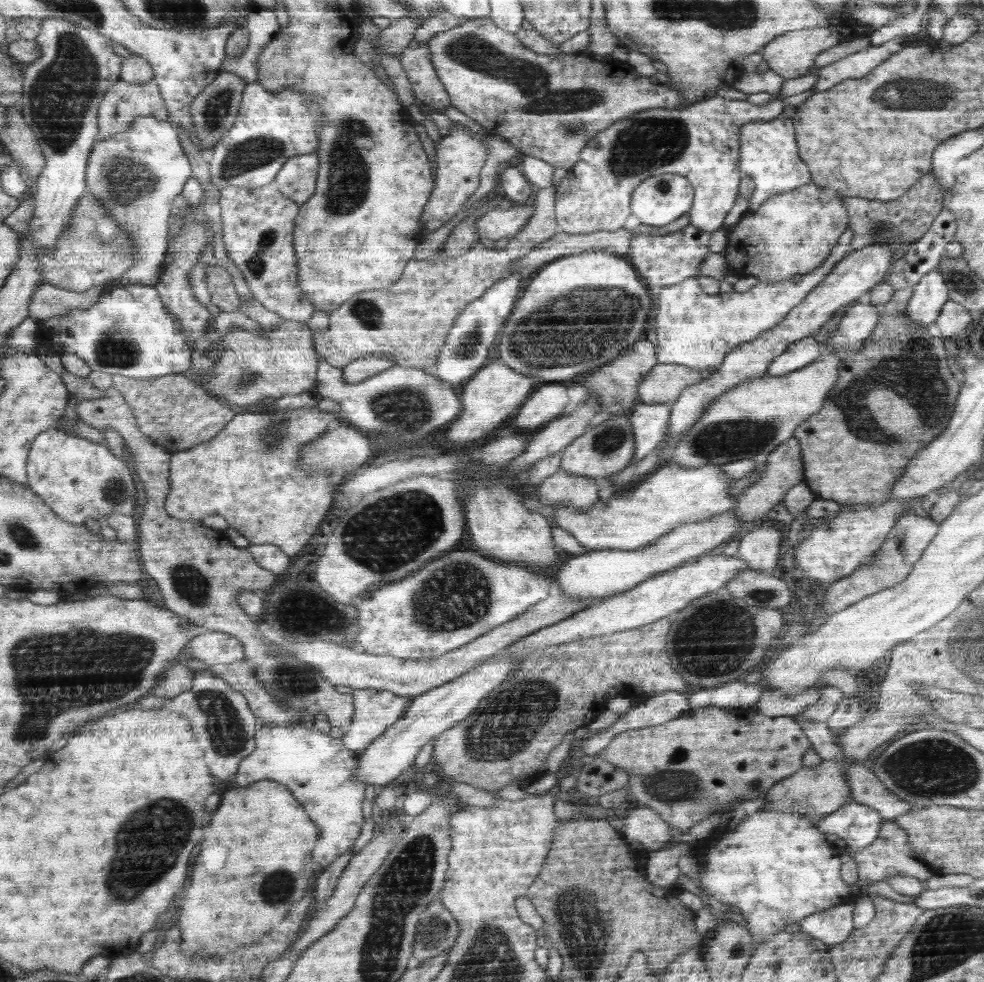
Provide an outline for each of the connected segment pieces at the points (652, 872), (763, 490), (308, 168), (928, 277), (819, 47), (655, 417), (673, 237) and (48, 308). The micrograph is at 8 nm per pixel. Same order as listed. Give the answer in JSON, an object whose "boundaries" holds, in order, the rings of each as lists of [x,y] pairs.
{"boundaries":[[[[679,843],[667,846],[658,851],[648,852],[645,858],[644,872],[650,882],[659,887],[674,884],[680,874],[678,860],[692,848],[690,843]]],[[[795,437],[789,441],[785,441],[783,445],[780,445],[777,449],[762,458],[767,461],[763,473],[753,485],[749,486],[749,489],[746,489],[737,496],[738,504],[734,508],[735,514],[739,515],[741,524],[746,524],[744,528],[747,530],[760,521],[764,521],[767,512],[783,500],[786,492],[792,486],[796,486],[796,484],[800,484],[805,480],[801,447]]],[[[317,153],[304,154],[288,160],[273,183],[286,198],[304,204],[316,190],[319,158]]],[[[935,268],[925,274],[913,290],[908,317],[912,323],[916,323],[916,327],[933,330],[944,304],[950,300],[950,289],[944,274]]],[[[827,27],[796,30],[774,37],[762,49],[762,60],[768,63],[770,70],[786,80],[798,78],[810,74],[820,53],[842,42],[842,34]]],[[[638,402],[635,409],[630,412],[629,421],[634,432],[636,448],[630,465],[643,460],[656,449],[667,432],[671,403],[656,402],[646,404]]],[[[689,224],[678,232],[664,236],[648,236],[642,233],[632,236],[628,254],[632,258],[633,265],[640,270],[640,276],[646,280],[648,289],[652,290],[653,296],[660,294],[662,287],[678,284],[687,278],[698,277],[698,267],[710,253],[708,250],[710,233],[711,231],[701,230]]],[[[44,282],[32,299],[30,317],[48,321],[52,318],[66,317],[76,309],[94,307],[96,303],[100,303],[106,288],[107,286],[100,285],[86,292],[78,292]]]]}

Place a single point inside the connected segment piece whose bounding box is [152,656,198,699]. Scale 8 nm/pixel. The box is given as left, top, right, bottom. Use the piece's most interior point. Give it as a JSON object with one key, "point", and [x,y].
{"point":[179,678]}

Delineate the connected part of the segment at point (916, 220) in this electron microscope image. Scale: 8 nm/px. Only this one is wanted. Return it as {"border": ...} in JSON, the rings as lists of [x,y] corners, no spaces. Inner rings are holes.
{"border":[[[928,172],[922,180],[908,189],[902,197],[886,202],[865,199],[860,197],[841,196],[844,206],[847,207],[850,218],[849,228],[853,230],[849,251],[866,249],[870,245],[885,244],[894,252],[902,246],[919,239],[931,226],[931,222],[943,209],[943,191],[939,179]]]}

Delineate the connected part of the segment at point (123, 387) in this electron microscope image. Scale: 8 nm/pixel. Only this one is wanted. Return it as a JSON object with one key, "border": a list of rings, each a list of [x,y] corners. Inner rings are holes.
{"border":[[[188,373],[154,378],[115,376],[115,387],[122,391],[137,412],[141,430],[158,446],[172,453],[214,440],[236,418],[238,411],[212,396]]]}

